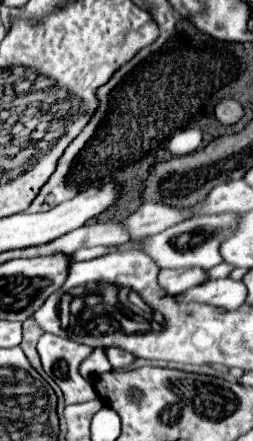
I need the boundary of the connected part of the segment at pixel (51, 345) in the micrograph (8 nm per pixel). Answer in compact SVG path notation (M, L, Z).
M44 334L38 342L38 354L42 358L44 372L50 374L54 382L60 386L60 390L64 392L66 404L88 402L98 398L94 386L78 374L80 362L90 352L92 348L54 334Z

